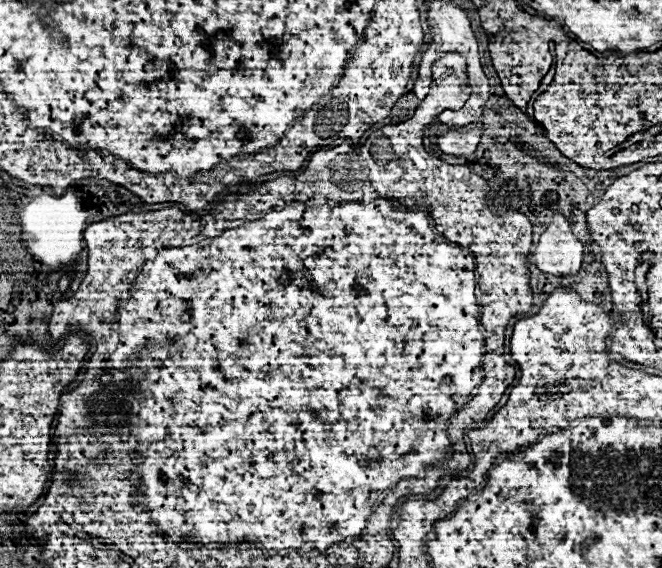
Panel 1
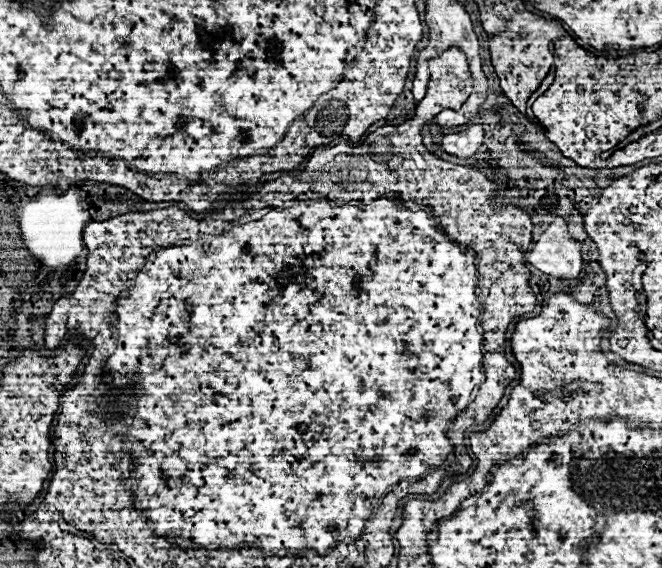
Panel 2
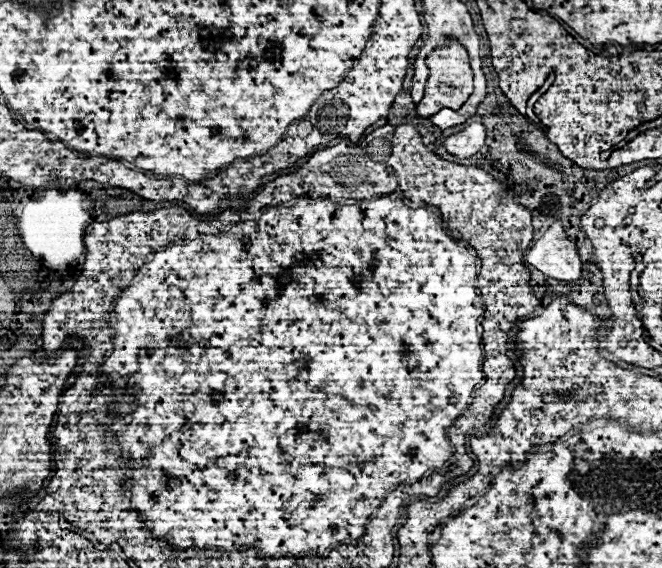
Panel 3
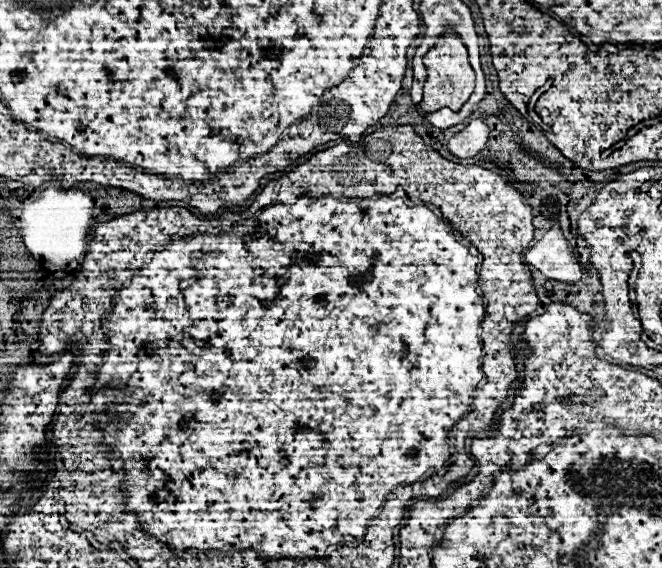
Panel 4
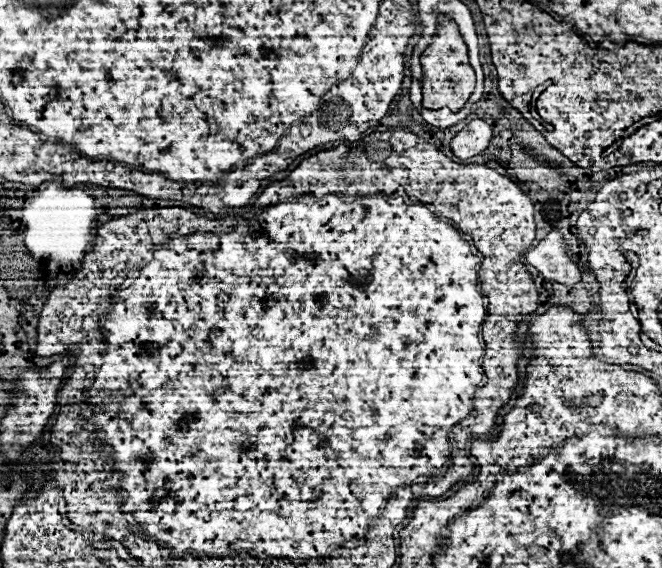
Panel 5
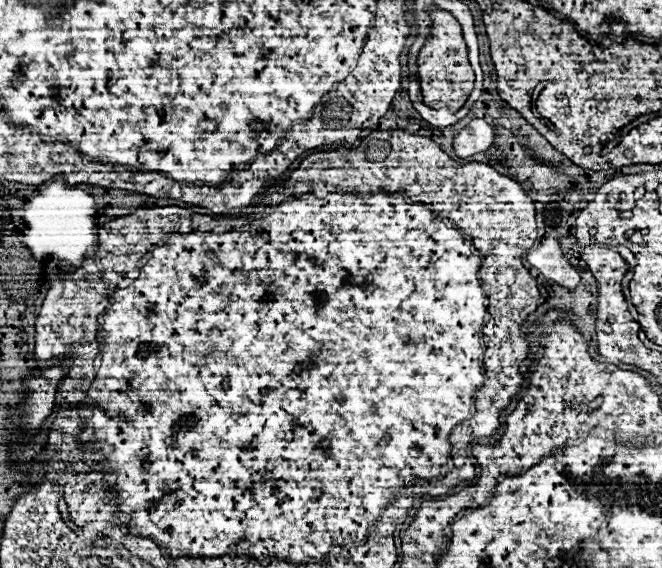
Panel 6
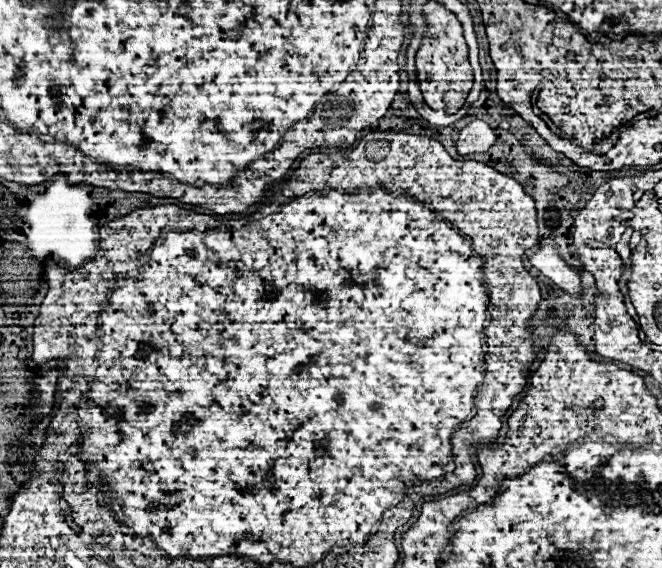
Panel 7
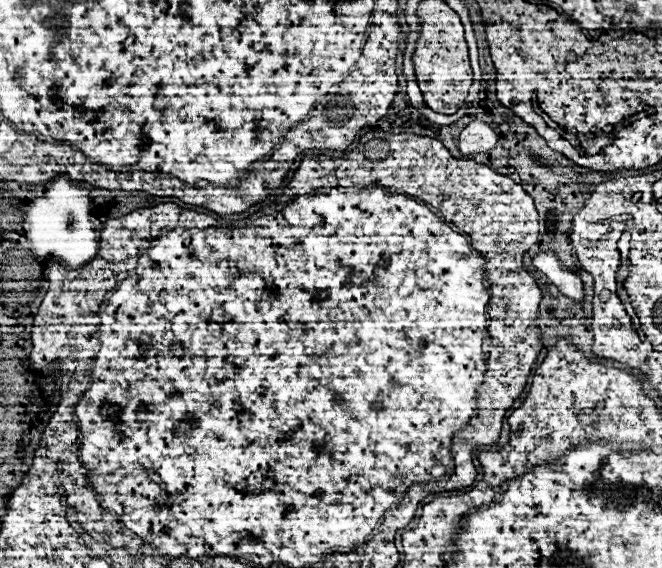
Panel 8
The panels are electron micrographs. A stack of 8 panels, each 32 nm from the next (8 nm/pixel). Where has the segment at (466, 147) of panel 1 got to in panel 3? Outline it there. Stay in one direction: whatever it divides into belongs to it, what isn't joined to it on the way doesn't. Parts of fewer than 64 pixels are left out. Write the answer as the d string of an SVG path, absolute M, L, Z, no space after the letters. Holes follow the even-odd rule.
M472 122L466 130L444 138L444 148L458 158L470 158L484 146L484 140L486 140L484 124Z

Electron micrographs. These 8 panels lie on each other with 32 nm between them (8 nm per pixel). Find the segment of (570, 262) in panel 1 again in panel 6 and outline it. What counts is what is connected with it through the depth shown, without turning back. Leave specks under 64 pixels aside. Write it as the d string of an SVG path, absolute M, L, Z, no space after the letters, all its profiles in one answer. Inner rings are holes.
M556 232L546 236L540 242L540 246L536 250L532 250L526 258L546 278L558 282L560 286L564 286L568 290L574 290L578 286L578 282L580 282L580 272L564 256L564 252L560 248L560 236Z

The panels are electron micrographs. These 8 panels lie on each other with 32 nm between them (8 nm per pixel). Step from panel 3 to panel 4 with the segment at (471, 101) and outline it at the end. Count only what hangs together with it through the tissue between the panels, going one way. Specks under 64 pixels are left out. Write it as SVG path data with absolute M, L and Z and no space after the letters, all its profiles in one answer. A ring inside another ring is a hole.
M468 100L458 112L438 110L438 112L434 112L434 114L426 114L426 120L428 120L432 126L436 126L436 128L446 130L446 128L450 128L450 126L456 126L456 124L464 122L470 114L474 114L474 106L476 106L476 102Z

